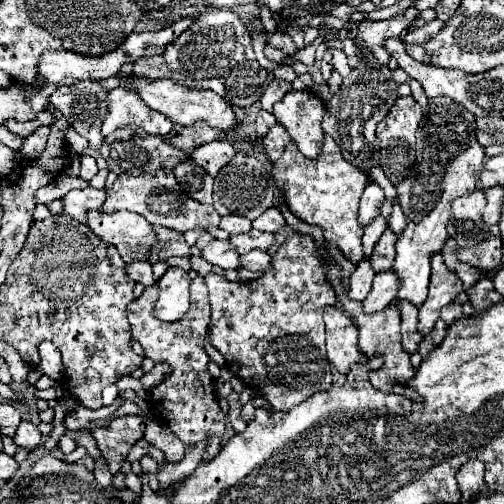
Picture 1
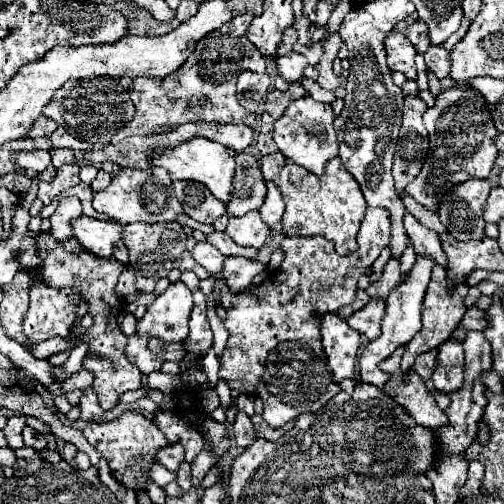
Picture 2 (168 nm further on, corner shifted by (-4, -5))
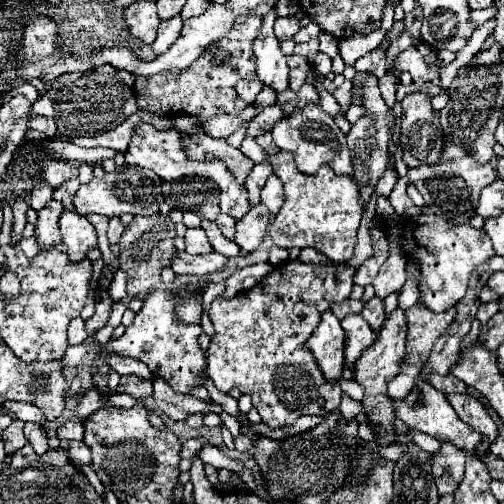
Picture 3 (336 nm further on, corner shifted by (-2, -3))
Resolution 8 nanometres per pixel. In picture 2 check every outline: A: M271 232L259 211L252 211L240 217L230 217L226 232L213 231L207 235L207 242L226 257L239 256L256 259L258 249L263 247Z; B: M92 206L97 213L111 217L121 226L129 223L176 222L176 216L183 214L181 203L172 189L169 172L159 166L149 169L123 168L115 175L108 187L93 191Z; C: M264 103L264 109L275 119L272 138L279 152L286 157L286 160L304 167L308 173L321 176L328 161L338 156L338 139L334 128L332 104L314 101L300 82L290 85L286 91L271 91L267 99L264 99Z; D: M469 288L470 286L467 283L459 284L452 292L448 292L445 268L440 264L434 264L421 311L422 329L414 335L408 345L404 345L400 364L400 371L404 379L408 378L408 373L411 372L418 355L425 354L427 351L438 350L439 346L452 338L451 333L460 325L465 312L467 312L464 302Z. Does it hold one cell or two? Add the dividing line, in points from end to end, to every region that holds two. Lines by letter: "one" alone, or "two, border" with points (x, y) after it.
A: two, border (226, 232), (238, 244), (250, 246), (257, 250)
B: one
C: two, border (307, 95), (297, 97), (282, 115), (275, 120)
D: one

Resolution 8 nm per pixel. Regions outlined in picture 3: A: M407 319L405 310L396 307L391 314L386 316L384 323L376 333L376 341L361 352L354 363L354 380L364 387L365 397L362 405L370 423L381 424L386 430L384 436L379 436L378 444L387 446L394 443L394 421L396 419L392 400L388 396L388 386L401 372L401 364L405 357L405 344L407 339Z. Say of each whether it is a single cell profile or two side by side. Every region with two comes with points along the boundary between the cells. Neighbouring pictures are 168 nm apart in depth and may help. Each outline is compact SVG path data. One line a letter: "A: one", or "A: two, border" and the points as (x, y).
A: one

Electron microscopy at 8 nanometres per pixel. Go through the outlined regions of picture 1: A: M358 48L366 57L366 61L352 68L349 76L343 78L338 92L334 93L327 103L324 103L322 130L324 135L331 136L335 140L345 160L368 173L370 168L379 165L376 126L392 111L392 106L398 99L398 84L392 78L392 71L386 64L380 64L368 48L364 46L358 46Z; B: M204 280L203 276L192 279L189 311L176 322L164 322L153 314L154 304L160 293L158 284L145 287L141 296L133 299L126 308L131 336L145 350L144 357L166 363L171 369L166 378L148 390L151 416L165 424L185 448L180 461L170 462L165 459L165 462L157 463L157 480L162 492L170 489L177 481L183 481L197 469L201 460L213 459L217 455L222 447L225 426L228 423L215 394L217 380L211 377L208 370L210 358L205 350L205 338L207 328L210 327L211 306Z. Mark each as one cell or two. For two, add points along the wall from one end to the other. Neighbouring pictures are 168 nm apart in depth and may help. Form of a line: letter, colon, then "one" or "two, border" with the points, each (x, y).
A: one
B: one

